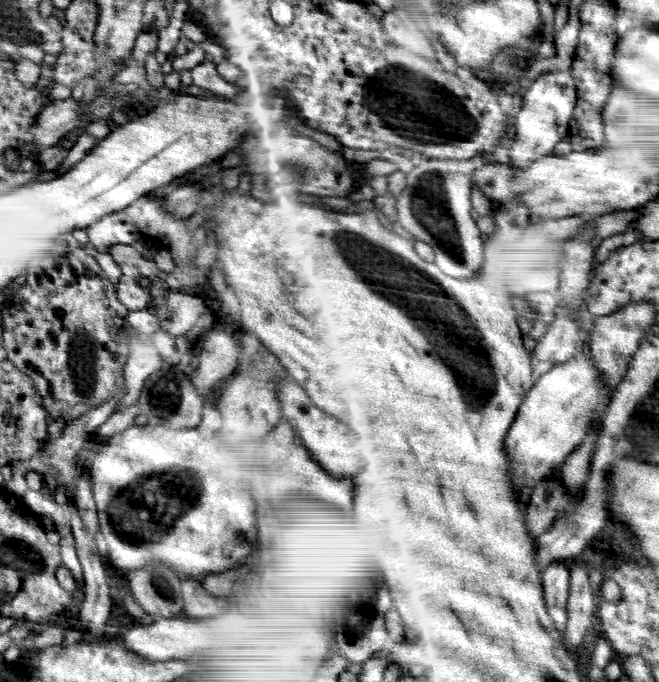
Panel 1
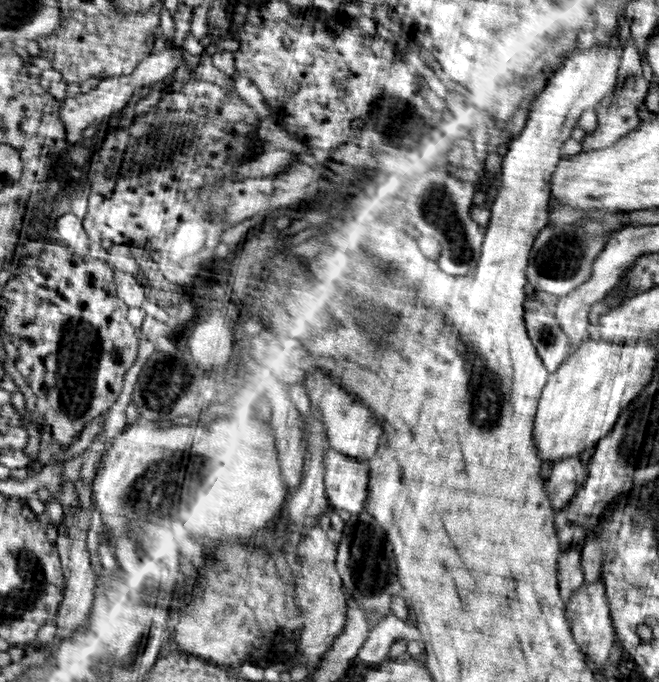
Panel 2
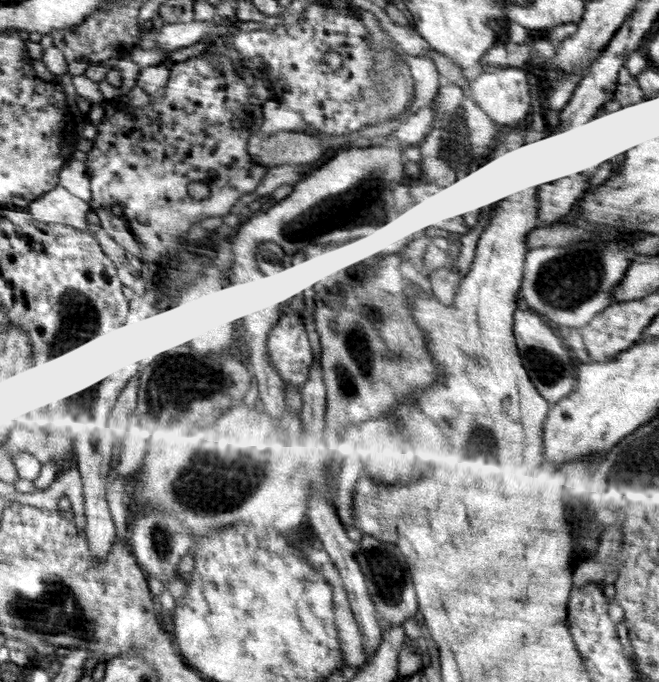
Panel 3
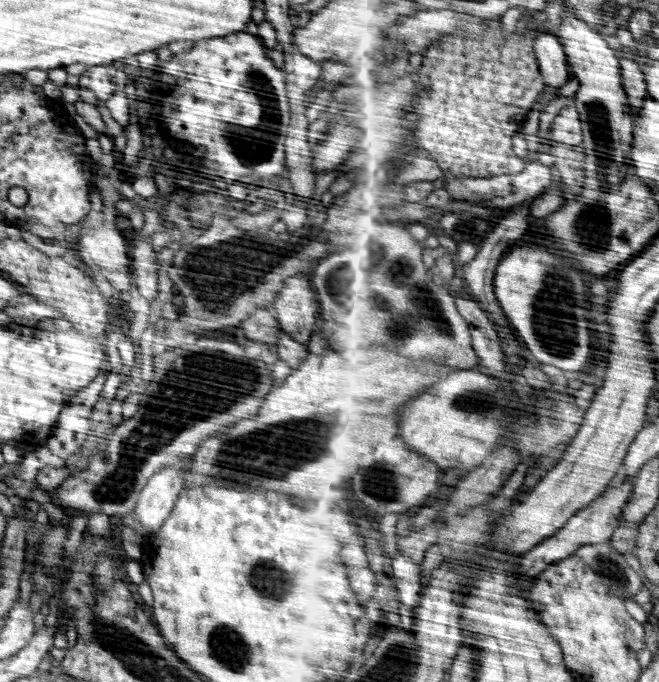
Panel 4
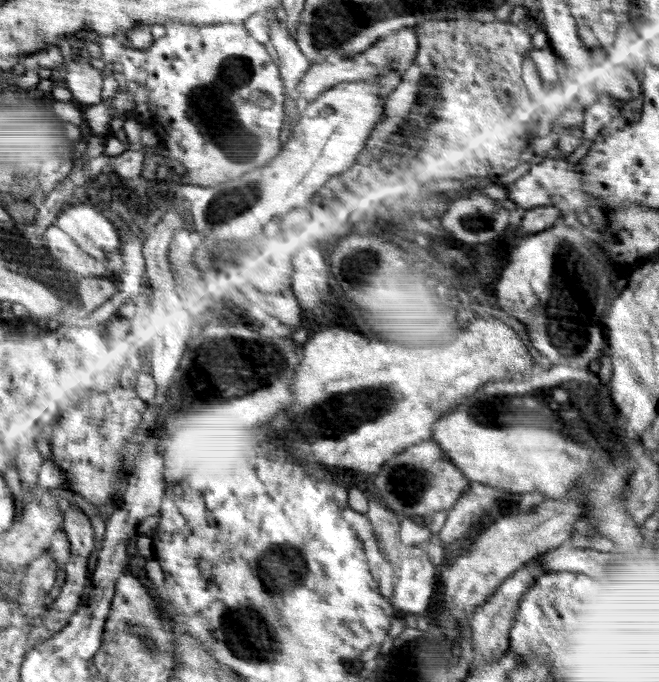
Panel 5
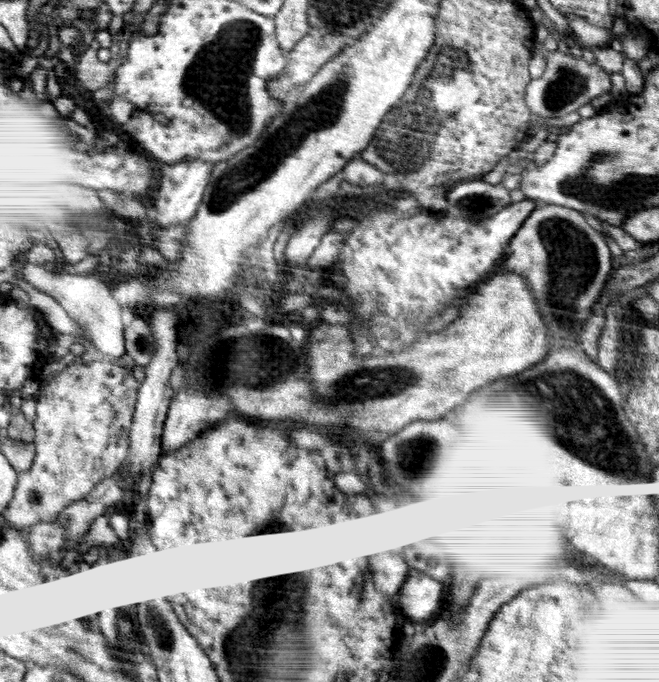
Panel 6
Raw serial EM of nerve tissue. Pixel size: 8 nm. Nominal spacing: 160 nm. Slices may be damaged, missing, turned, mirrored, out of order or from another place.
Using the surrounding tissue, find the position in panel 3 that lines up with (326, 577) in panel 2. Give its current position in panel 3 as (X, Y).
(336, 604)

